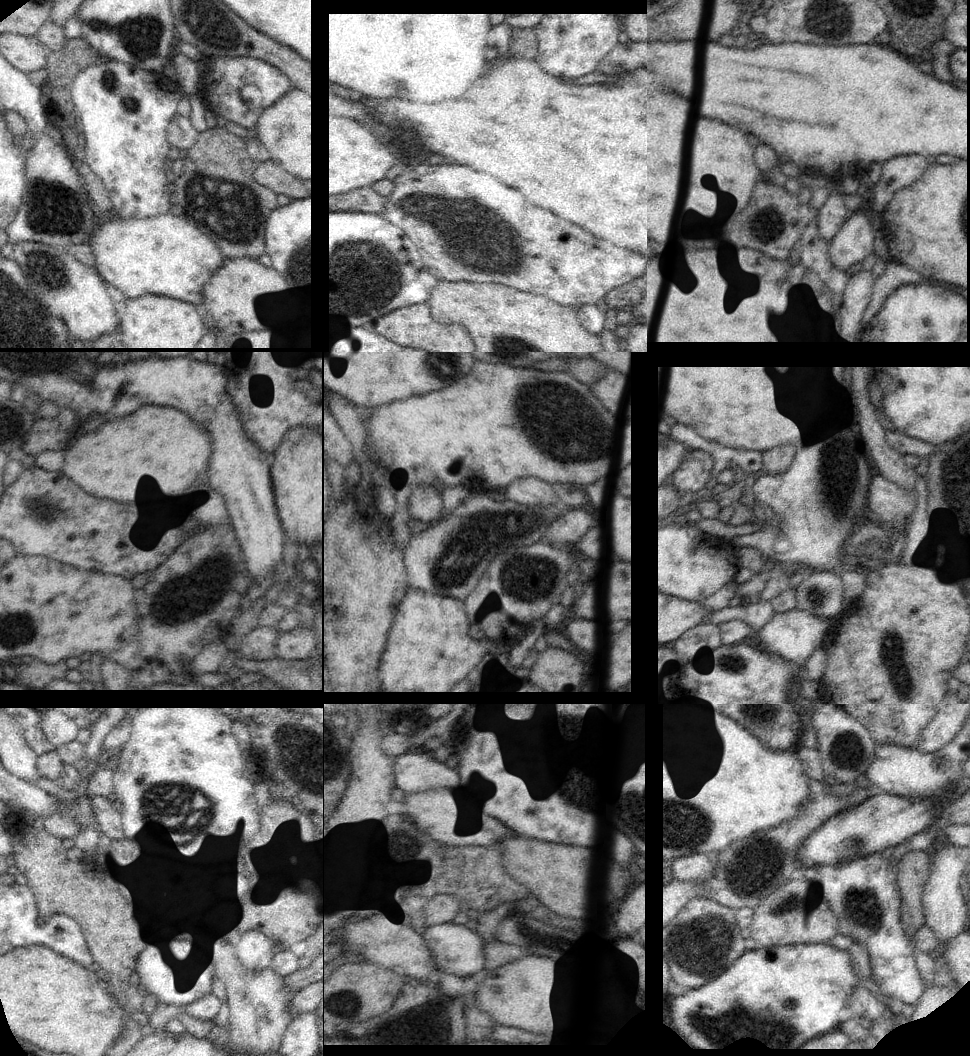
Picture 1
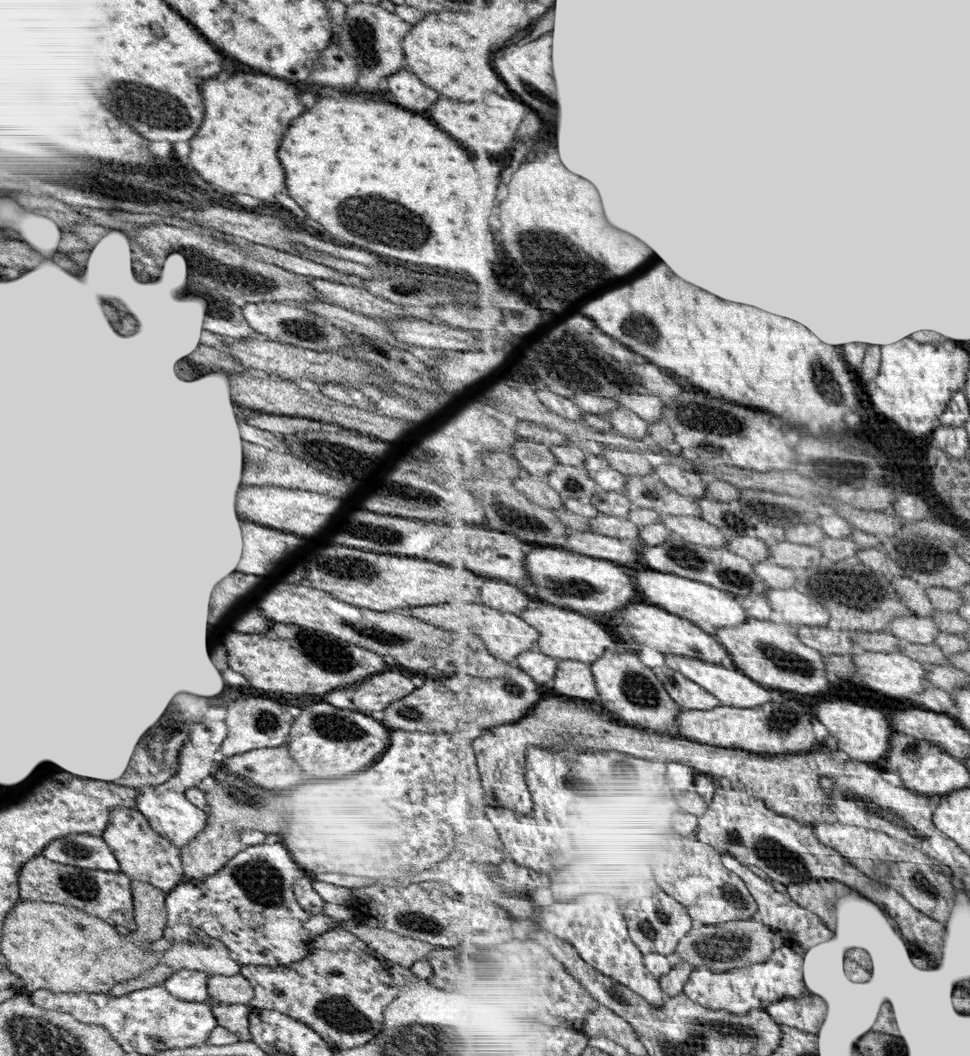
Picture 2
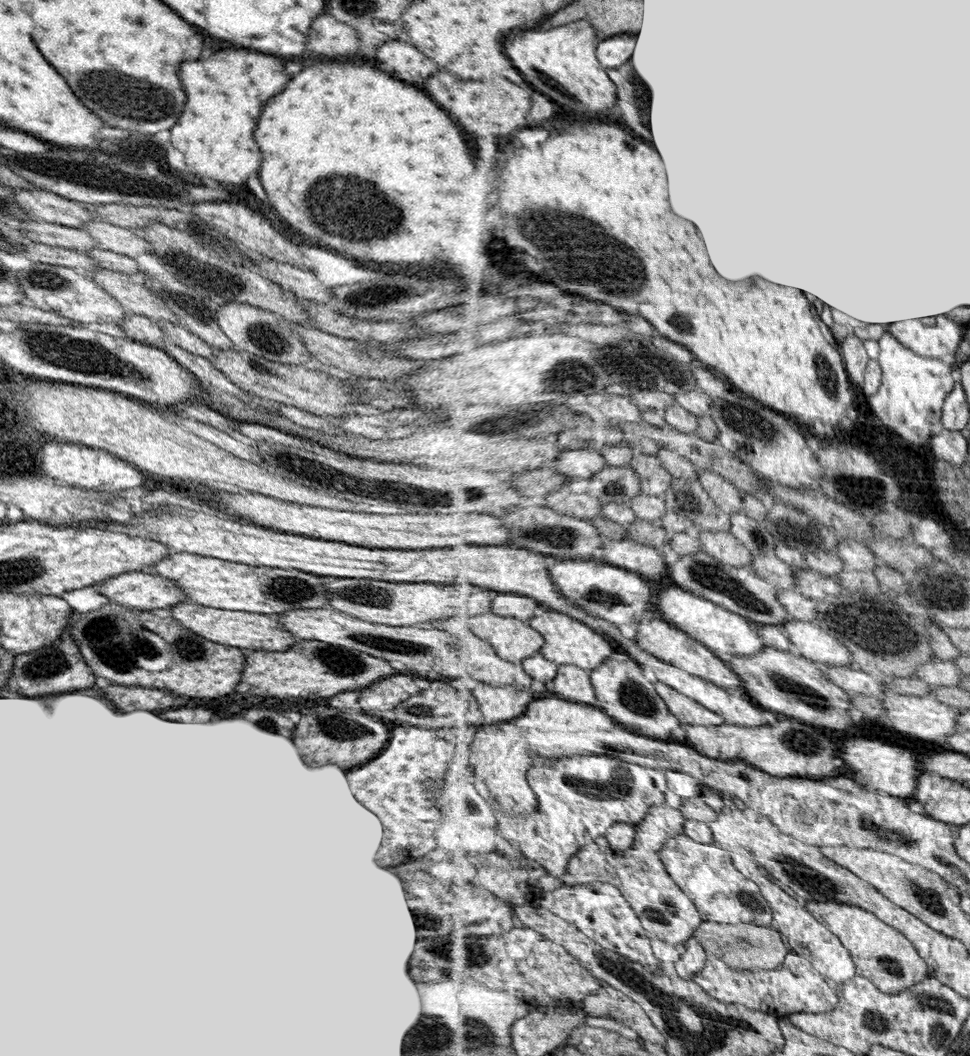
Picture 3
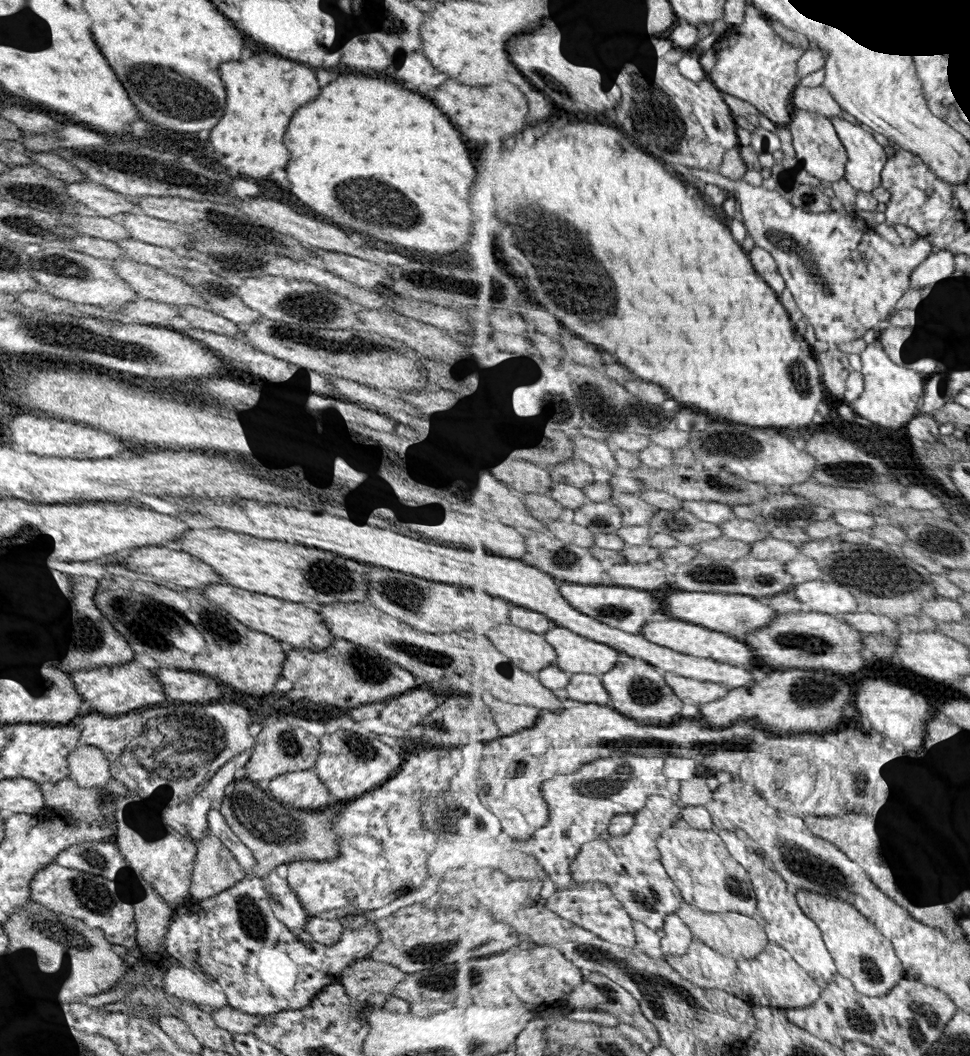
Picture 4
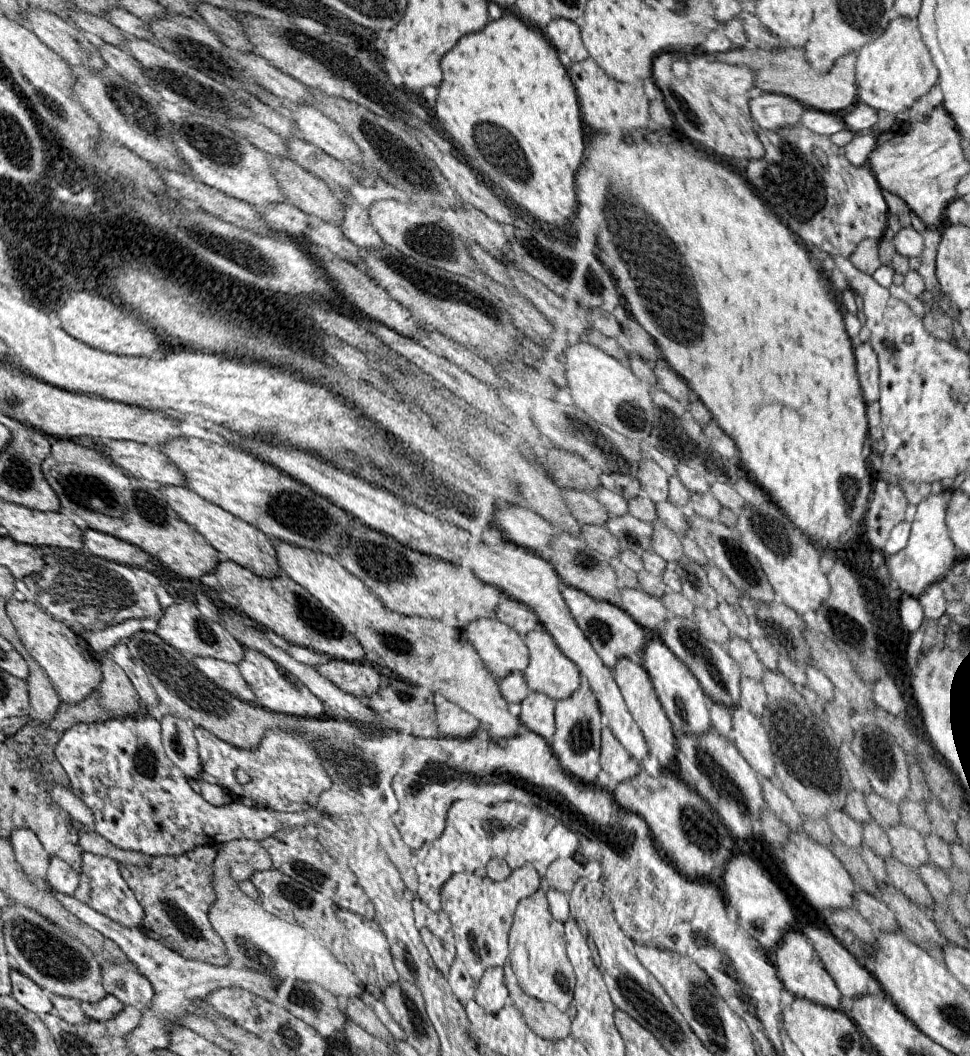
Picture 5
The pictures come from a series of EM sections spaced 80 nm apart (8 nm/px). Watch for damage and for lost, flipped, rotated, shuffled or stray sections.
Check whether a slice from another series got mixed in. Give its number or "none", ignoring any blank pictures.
1

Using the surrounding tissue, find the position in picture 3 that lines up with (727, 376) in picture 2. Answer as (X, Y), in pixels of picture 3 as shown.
(752, 377)

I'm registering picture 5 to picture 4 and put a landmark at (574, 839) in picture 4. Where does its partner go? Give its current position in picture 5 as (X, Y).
(449, 862)

